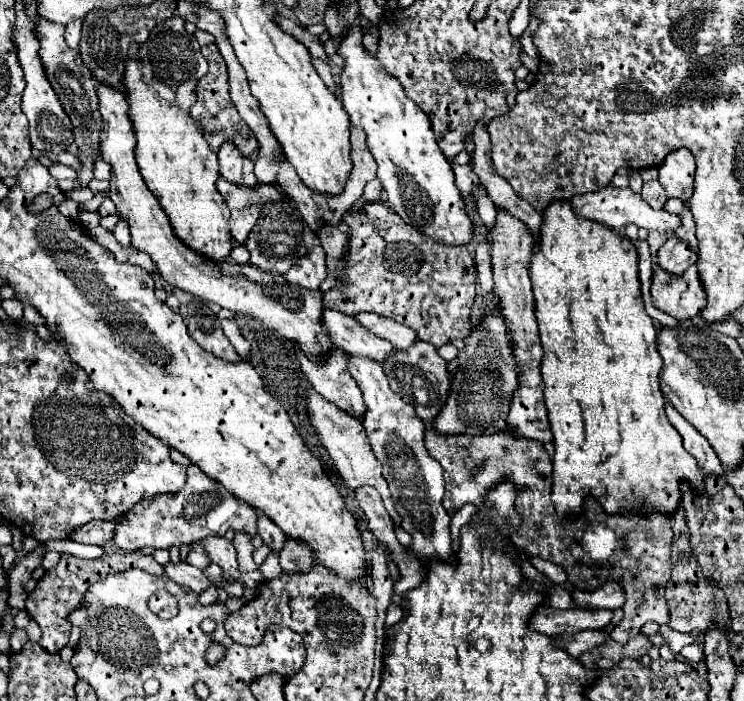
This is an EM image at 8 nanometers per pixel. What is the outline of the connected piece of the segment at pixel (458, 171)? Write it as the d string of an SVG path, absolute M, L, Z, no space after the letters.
M453 165L453 171L455 171L455 181L457 181L461 195L467 197L473 191L473 187L479 183L479 179L467 165Z

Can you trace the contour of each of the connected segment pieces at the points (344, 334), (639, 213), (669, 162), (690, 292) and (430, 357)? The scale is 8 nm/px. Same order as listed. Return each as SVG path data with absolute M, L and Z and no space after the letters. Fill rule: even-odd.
M323 309L323 329L331 337L333 345L347 351L359 353L359 357L371 357L375 361L383 361L393 345L385 339L379 339L365 327L361 327L355 319L343 317L343 313L333 309Z
M605 187L605 189L599 189L595 193L583 193L583 195L575 195L569 199L573 211L583 217L583 219L589 219L589 221L595 221L595 223L601 223L601 225L607 225L615 231L621 231L623 227L627 227L629 223L635 223L637 227L643 227L647 231L661 231L661 233L667 233L667 235L673 235L675 229L681 227L681 217L669 213L669 211L655 211L651 209L649 203L645 203L637 193L633 193L631 189L617 189L617 187Z
M689 149L671 151L659 169L659 183L665 189L667 197L677 197L681 201L689 201L693 193L693 175L695 175L695 159Z
M691 265L683 275L667 275L661 267L655 267L651 285L653 305L679 321L693 319L703 311L705 289L699 279L697 265Z
M415 341L411 349L405 351L395 351L387 361L381 363L383 371L391 383L391 389L401 395L407 403L415 407L415 413L427 423L433 423L433 417L441 411L445 399L447 399L447 389L449 389L449 373L447 373L447 363L437 355L437 349L431 343L425 341Z

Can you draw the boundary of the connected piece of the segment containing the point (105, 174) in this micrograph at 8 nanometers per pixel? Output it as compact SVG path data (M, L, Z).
M98 159L93 165L93 175L98 180L109 181L111 178L111 166L102 159Z

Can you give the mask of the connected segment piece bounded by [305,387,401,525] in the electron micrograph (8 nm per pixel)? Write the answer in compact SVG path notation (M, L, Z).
M311 387L305 393L305 407L307 407L307 419L309 419L311 427L315 429L321 445L327 449L329 457L333 459L333 463L335 463L341 479L347 483L347 487L353 489L353 491L357 487L361 487L361 485L375 487L381 493L383 505L389 511L389 515L393 517L393 523L399 525L401 523L401 517L399 517L399 513L393 507L393 499L391 499L387 481L381 475L381 465L379 465L379 461L375 459L375 455L373 455L373 451L369 447L369 439L367 439L367 433L363 429L361 421L355 421L355 417L343 413L337 405L331 405L325 397L319 397L315 393L315 389L311 389Z

